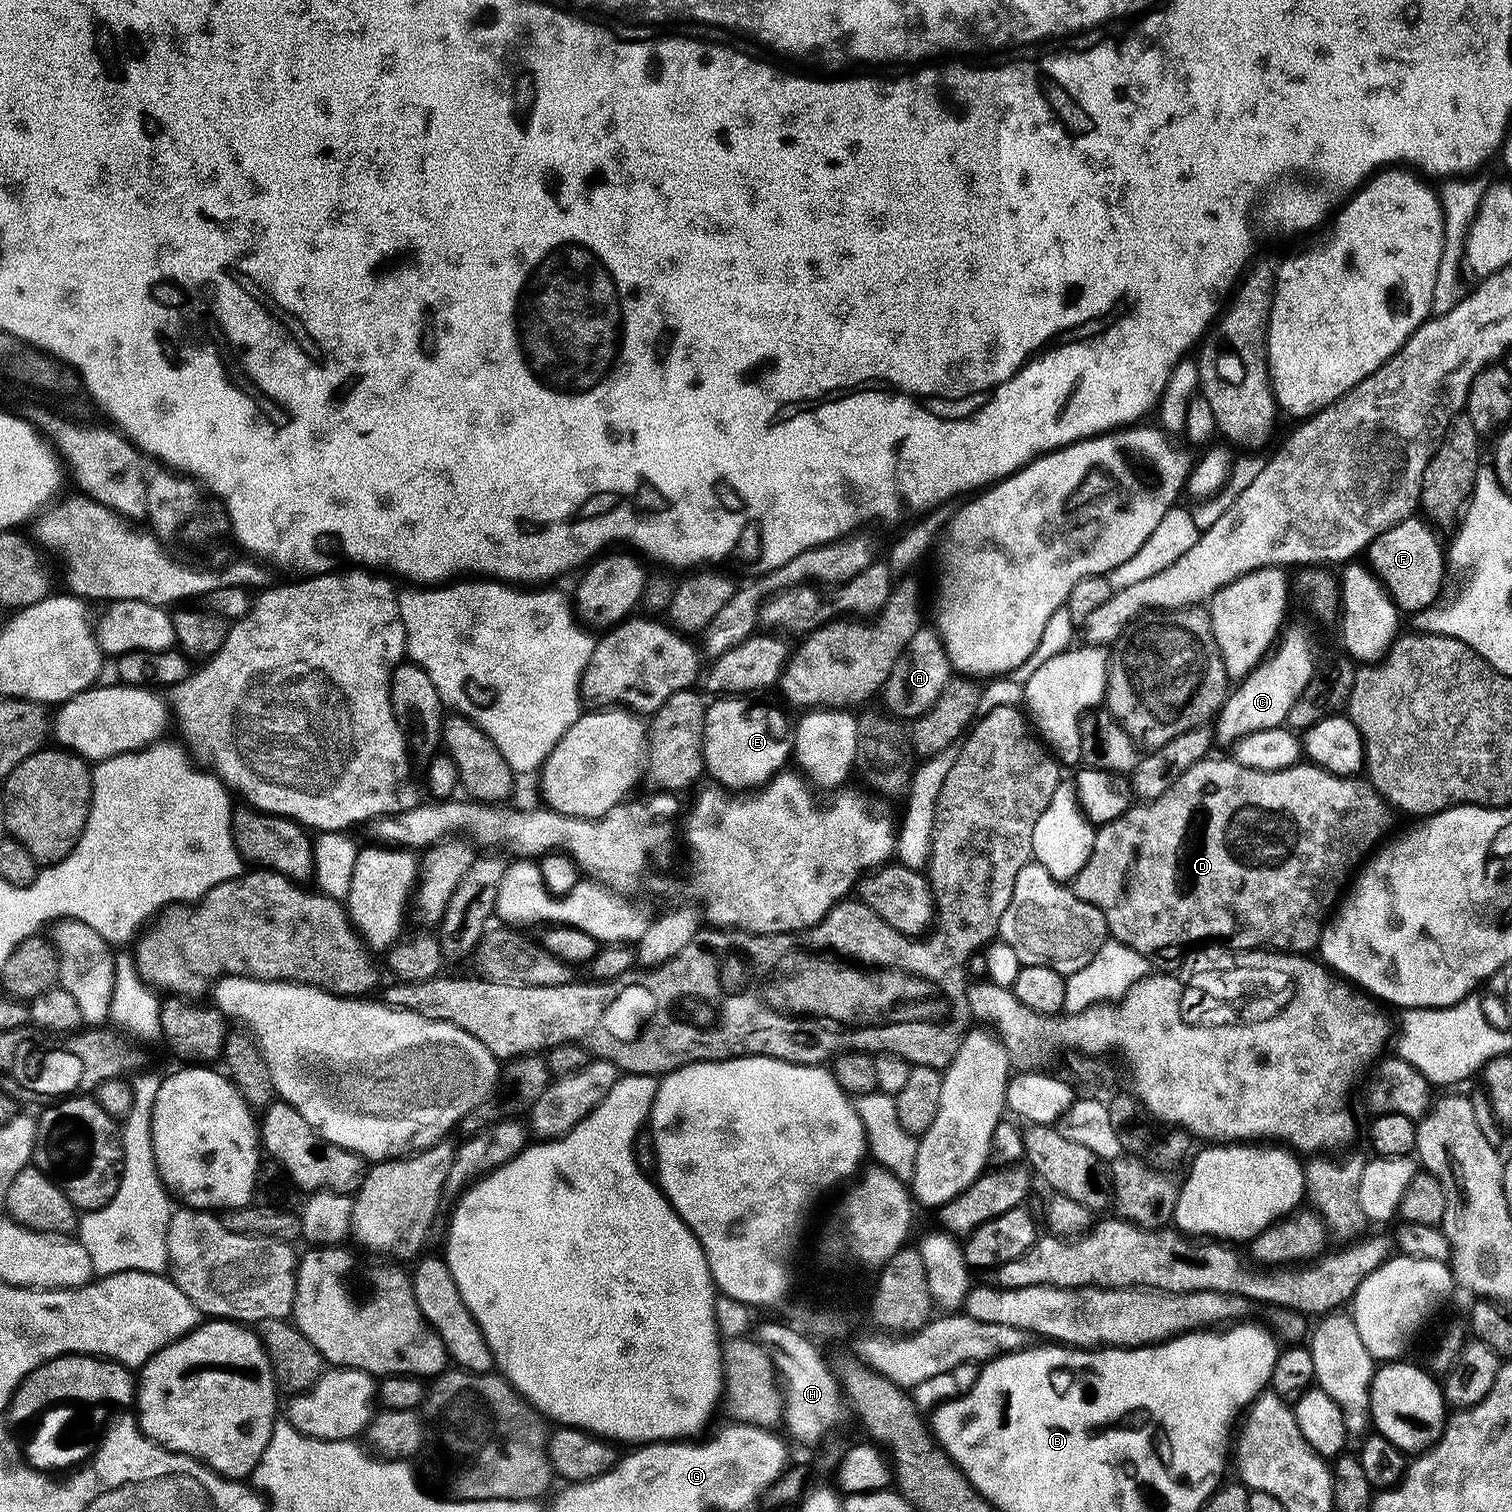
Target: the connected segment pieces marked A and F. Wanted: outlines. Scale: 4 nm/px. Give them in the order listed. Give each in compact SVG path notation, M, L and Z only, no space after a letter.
M928 626L920 627L914 634L914 638L910 638L890 678L884 683L882 697L884 696L885 702L888 703L887 711L897 718L920 716L940 697L953 672L954 669L948 662L944 644L940 641L940 633Z
M1413 514L1390 526L1386 534L1378 534L1378 538L1374 538L1374 542L1370 542L1367 546L1368 567L1380 579L1401 613L1423 612L1441 599L1446 552L1443 547L1440 549L1440 540L1436 537L1435 531L1437 532L1437 529L1427 519Z

